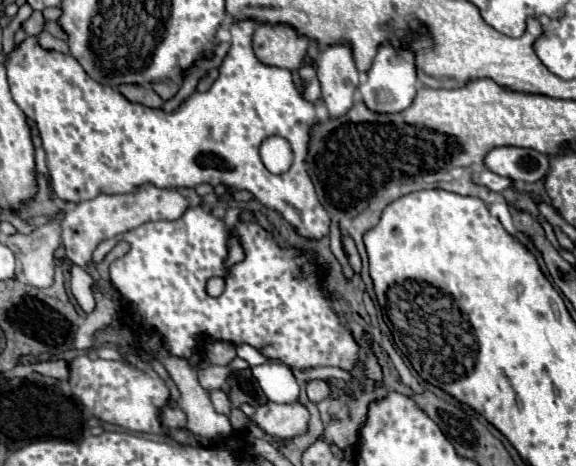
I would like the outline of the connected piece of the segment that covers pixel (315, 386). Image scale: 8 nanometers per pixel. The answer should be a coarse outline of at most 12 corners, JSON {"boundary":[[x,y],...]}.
{"boundary":[[310,380],[306,384],[308,400],[318,404],[326,398],[324,380]]}

